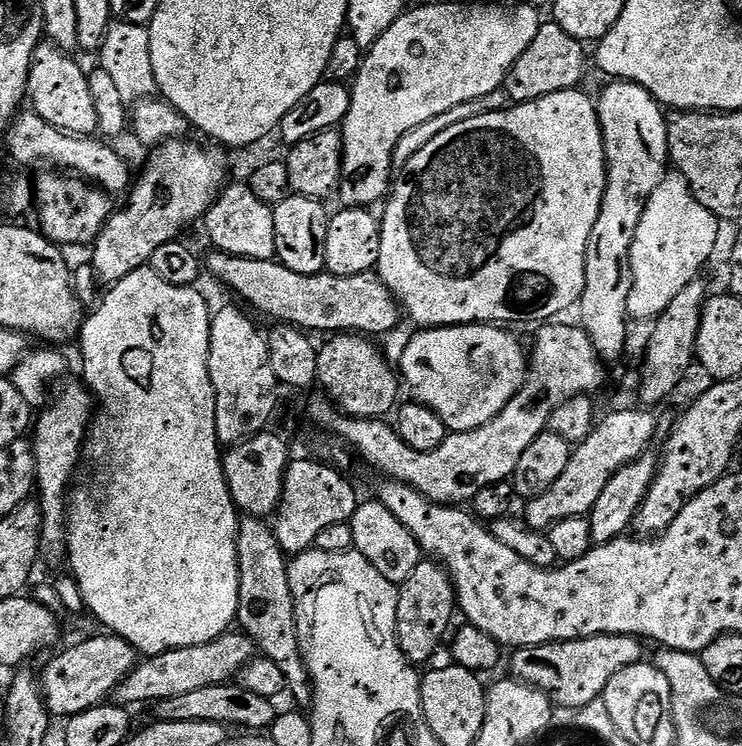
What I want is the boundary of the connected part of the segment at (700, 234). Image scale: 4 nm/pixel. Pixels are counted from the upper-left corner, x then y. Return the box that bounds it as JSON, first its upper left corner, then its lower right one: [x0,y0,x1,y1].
[628,171,721,321]

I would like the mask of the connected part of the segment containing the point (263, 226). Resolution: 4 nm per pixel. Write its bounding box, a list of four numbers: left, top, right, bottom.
[202,182,277,261]

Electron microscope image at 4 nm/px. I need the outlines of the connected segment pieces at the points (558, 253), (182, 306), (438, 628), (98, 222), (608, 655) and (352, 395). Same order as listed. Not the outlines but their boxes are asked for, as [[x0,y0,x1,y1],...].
[[378,90,608,330],[66,266,241,657],[396,558,458,666],[34,170,114,246],[511,636,645,710],[316,334,402,420]]

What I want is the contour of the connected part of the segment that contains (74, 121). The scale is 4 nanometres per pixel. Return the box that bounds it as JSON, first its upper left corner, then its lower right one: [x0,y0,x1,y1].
[27,42,98,136]

